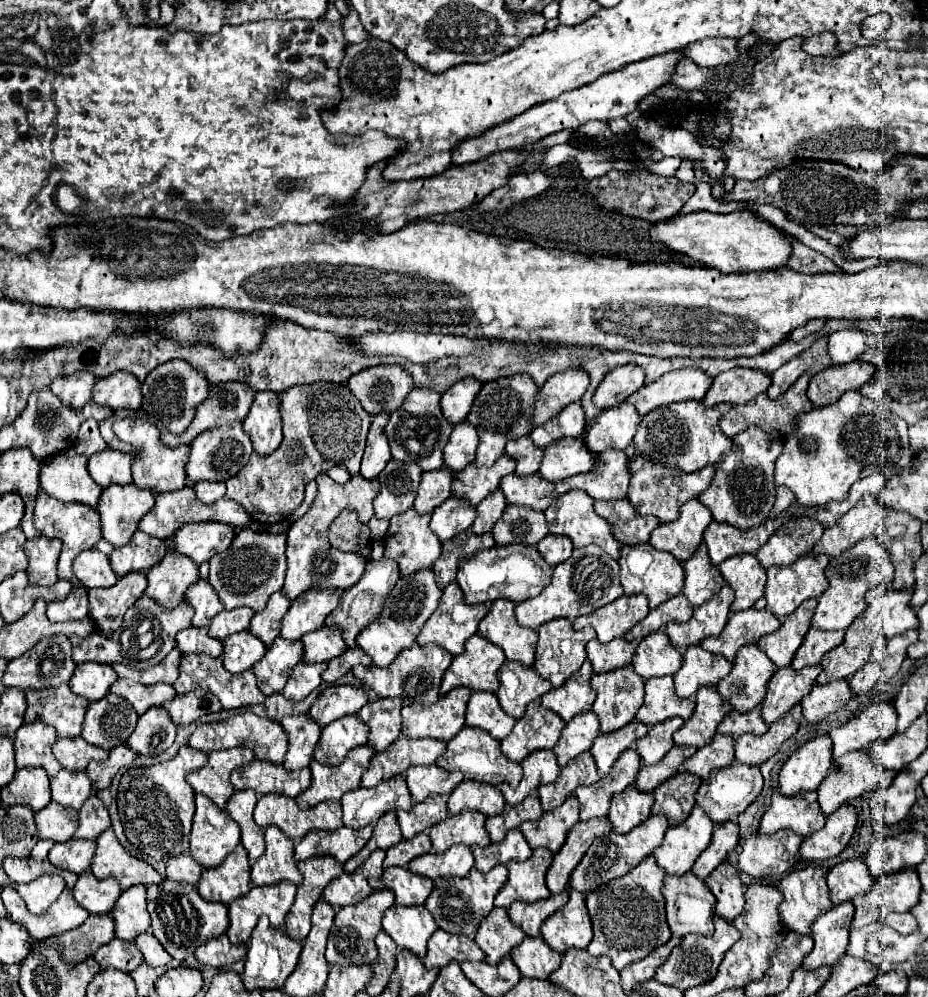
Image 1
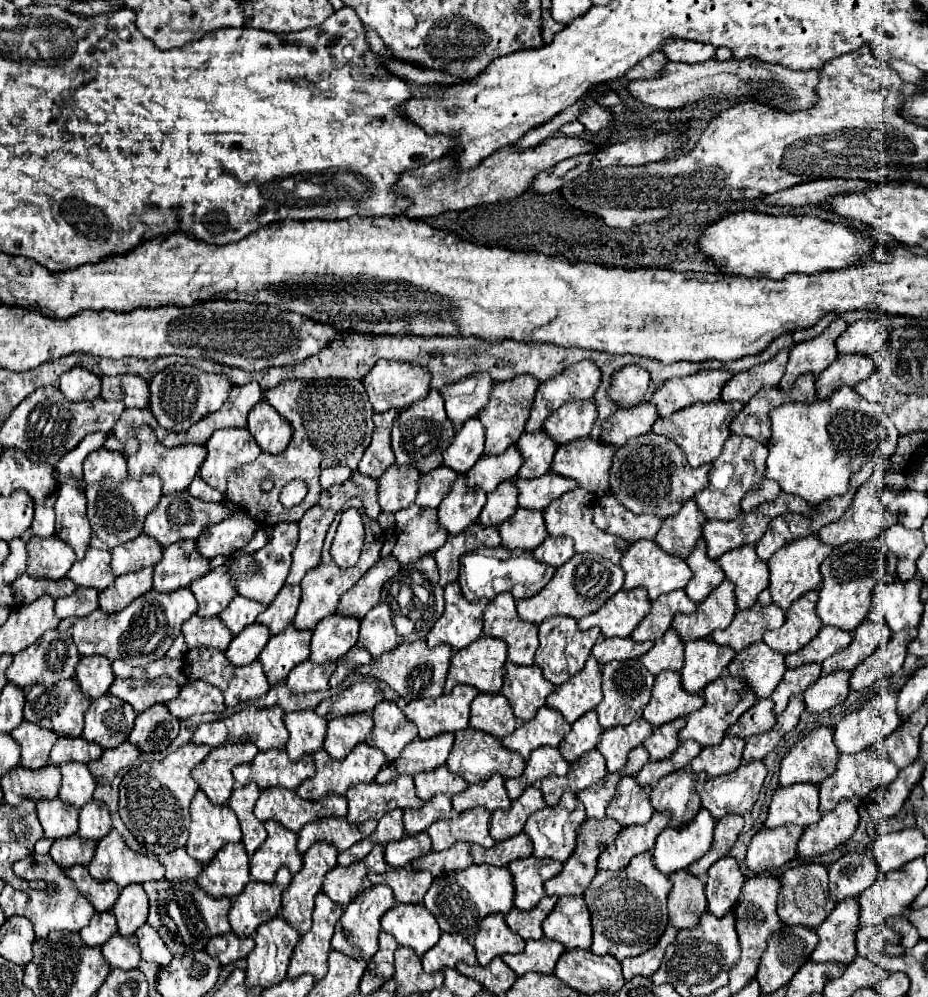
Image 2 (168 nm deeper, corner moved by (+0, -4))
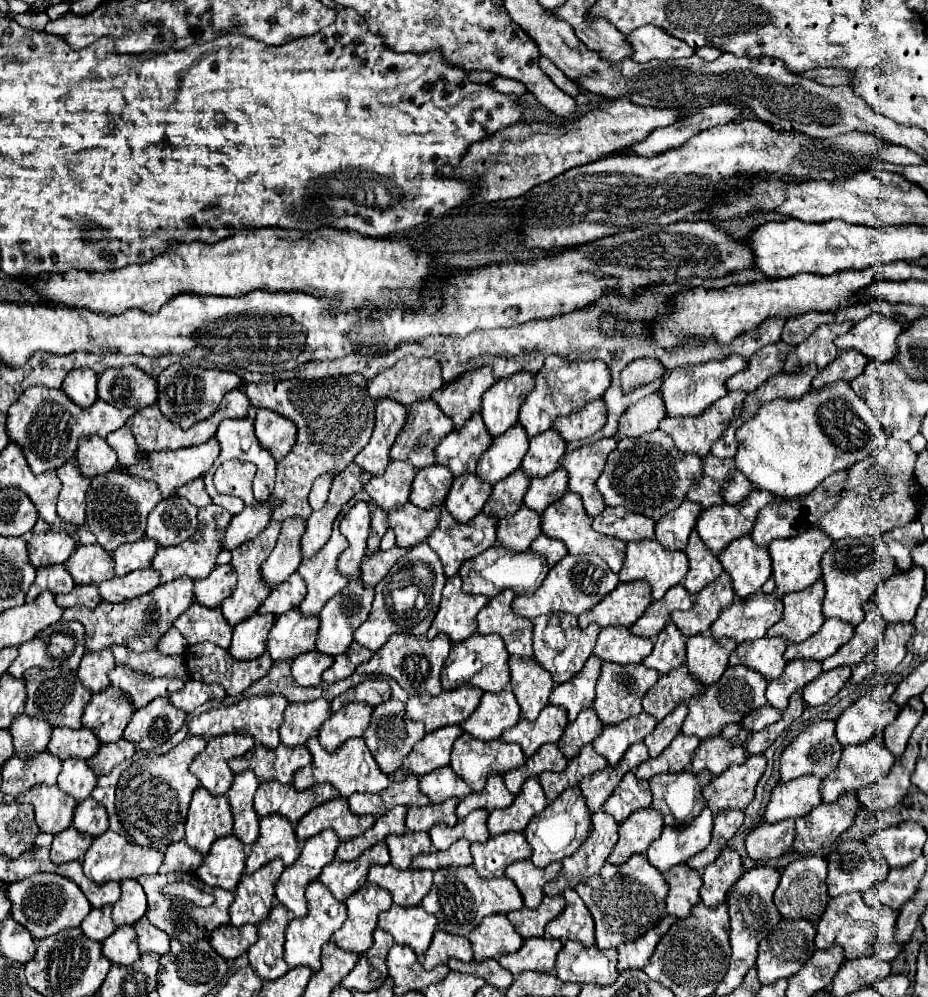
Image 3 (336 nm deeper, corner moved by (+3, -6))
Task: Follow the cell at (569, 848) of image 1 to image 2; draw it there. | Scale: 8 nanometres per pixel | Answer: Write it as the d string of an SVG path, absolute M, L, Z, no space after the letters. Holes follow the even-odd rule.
M586 819L582 823L582 829L578 833L578 845L574 849L574 853L570 855L570 859L564 863L564 869L558 873L558 877L552 877L550 881L546 881L546 895L582 895L584 889L590 885L590 881L594 879L594 875L598 873L598 857L604 851L604 847L612 845L614 839L618 837L622 825L614 819Z

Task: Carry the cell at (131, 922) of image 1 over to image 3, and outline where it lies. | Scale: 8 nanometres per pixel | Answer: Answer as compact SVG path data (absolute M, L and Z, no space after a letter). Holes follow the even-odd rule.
M121 881L121 899L113 905L113 921L117 927L137 923L147 911L147 897L143 887L133 881Z

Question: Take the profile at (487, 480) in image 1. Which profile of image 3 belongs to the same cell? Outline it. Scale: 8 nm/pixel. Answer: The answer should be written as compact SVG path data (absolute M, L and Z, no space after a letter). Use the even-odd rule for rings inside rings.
M517 423L501 437L493 439L493 445L481 455L477 463L475 475L493 485L521 467L527 449L529 449L529 437L525 429Z

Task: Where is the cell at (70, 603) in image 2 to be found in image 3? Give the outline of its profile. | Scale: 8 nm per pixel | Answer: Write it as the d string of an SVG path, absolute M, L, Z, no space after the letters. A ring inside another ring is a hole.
M75 585L75 589L67 595L55 595L55 601L59 603L59 607L69 609L69 607L97 607L101 603L101 597L97 593L97 585Z

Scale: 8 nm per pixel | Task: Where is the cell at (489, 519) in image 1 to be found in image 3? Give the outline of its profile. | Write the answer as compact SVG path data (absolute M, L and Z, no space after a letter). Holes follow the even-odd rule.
M517 469L509 477L497 481L493 485L491 497L487 499L487 503L483 507L483 513L485 515L495 515L499 519L515 513L523 505L523 495L529 487L529 481L531 481L529 475L521 469Z

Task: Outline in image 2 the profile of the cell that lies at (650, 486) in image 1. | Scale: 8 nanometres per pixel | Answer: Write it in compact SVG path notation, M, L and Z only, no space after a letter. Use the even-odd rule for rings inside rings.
M650 431L646 435L634 437L632 441L628 441L626 445L616 449L614 459L612 459L612 467L610 467L610 491L632 513L638 513L638 515L640 513L652 513L652 515L658 515L660 519L666 519L666 517L672 517L674 513L678 513L682 503L692 499L696 491L706 487L710 469L712 469L712 465L702 465L698 469L690 467L690 463L684 457L684 451L672 439L668 439L664 435L656 435L654 431Z

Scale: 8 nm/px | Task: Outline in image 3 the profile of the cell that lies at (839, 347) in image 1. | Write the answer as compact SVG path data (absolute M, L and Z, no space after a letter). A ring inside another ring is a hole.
M873 313L867 319L855 323L849 333L835 339L835 345L839 351L857 349L869 359L883 363L883 361L893 359L895 349L897 349L899 331L901 331L899 323Z

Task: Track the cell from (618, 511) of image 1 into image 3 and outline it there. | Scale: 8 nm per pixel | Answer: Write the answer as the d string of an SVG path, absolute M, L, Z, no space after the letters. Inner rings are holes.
M605 507L603 513L593 519L593 529L625 543L655 537L655 521L651 517L635 515L623 507Z

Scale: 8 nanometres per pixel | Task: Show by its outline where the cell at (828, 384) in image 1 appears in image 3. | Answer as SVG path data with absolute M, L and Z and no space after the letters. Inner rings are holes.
M855 349L851 351L843 351L837 355L837 359L833 363L829 363L825 369L821 369L817 373L817 377L813 379L813 389L819 391L829 383L835 381L853 381L855 377L859 377L863 373L867 365L867 357Z

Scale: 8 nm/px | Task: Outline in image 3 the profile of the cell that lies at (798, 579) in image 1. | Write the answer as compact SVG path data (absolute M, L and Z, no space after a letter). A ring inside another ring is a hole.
M809 529L797 537L777 539L769 545L769 555L773 559L773 579L775 579L775 597L783 597L793 591L807 589L821 577L819 561L823 553L831 547L831 539L821 529Z

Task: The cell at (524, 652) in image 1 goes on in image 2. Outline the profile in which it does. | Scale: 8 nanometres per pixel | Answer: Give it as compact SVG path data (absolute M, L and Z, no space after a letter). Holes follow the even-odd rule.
M512 593L496 595L490 605L484 609L484 635L498 637L508 645L508 659L516 665L532 665L534 653L538 649L538 627L534 623L526 623L516 613L516 599Z

